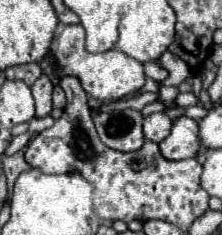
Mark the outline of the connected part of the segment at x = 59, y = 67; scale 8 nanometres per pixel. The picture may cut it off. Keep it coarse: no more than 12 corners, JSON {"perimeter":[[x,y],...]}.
{"perimeter":[[65,25],[53,43],[55,75],[87,95],[117,101],[145,83],[123,51],[89,53],[85,29]]}

